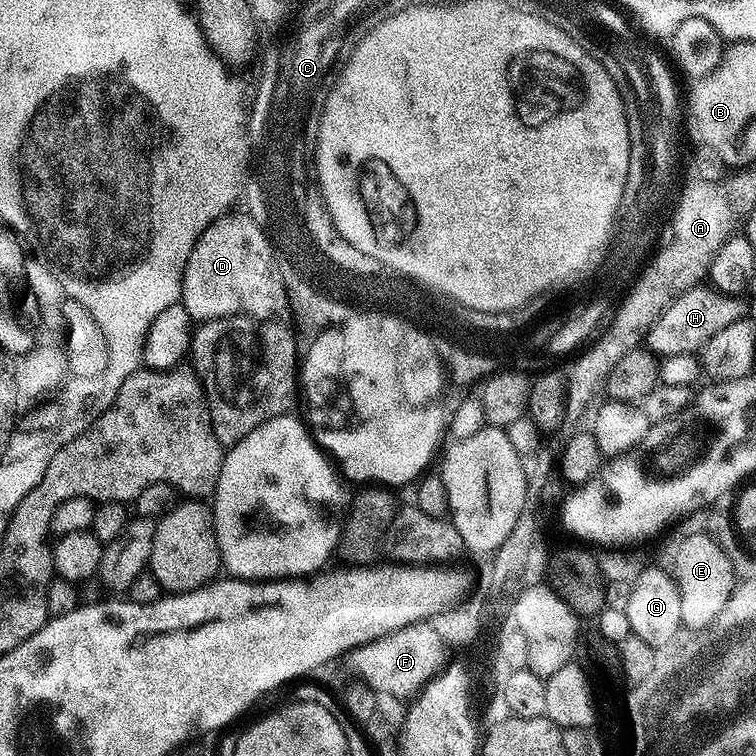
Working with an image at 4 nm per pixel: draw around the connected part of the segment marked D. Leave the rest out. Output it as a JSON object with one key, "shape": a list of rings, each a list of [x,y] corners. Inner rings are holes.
{"shape":[[[233,210],[227,216],[220,216],[198,238],[182,278],[180,303],[184,305],[193,321],[217,320],[223,316],[243,314],[260,320],[276,318],[280,311],[289,307],[289,299],[276,267],[274,244],[268,241],[265,229],[256,229],[254,218],[247,211]]]}

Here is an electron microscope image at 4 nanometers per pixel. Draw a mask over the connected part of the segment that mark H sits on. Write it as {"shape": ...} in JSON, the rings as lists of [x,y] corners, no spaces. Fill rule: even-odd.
{"shape":[[[697,286],[686,290],[650,326],[646,337],[647,351],[657,358],[673,356],[674,354],[699,353],[718,330],[730,326],[730,322],[741,319],[745,315],[743,299],[733,295],[723,295],[710,286]]]}

